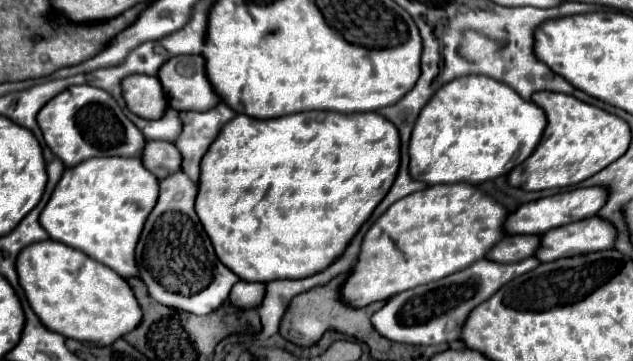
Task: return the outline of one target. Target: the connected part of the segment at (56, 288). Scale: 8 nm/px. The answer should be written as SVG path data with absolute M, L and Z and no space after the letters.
M45 239L21 249L17 255L17 275L35 315L47 329L63 337L111 345L111 341L133 331L141 321L141 307L127 281L107 265L89 259L65 243Z

